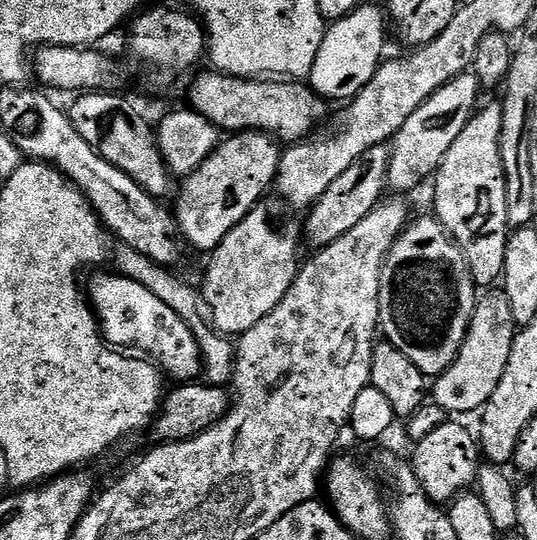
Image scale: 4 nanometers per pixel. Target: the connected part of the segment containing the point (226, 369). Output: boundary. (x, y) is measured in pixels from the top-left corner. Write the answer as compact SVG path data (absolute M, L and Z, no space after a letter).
M119 245L117 249L117 252L115 249L112 258L115 271L121 276L138 282L138 284L144 286L146 290L150 290L152 294L157 295L166 306L169 306L170 310L174 310L183 321L190 325L192 332L199 342L202 374L205 381L212 387L225 387L229 385L234 376L235 347L227 337L221 336L211 328L209 323L205 322L199 291L197 289L195 291L192 287L184 284L178 277L174 276L171 273L173 271L168 269L165 265L155 264L152 260L146 258L145 255L138 254L133 247Z

